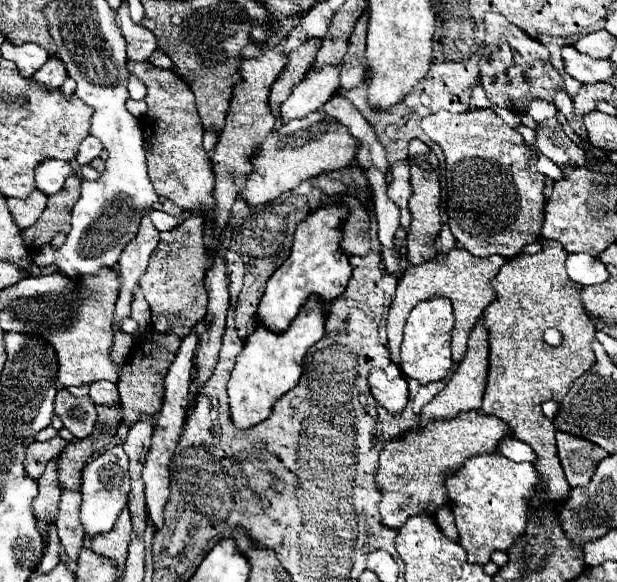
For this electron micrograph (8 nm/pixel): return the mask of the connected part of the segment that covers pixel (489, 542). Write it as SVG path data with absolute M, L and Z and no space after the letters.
M499 452L469 458L461 470L445 480L445 486L459 532L459 544L465 548L467 560L481 566L489 562L493 552L507 552L525 536L529 518L537 516L531 500L543 490L541 474L531 462L517 464Z

